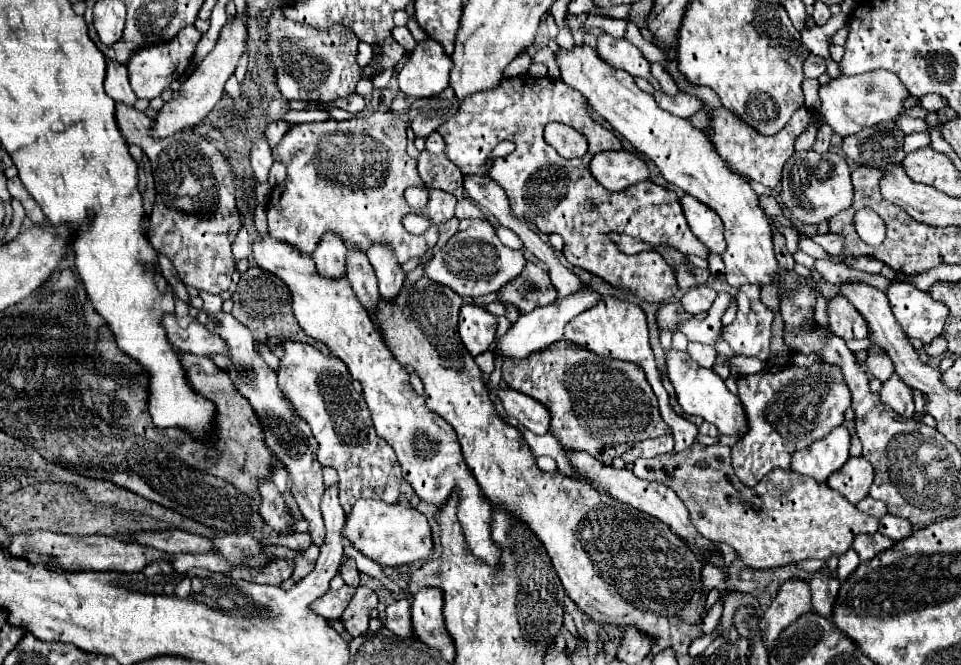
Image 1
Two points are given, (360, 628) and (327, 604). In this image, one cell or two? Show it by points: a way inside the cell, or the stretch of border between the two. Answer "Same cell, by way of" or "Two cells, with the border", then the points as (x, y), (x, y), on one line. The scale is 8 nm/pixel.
Two cells, with the border (338, 620), (343, 615), (343, 612), (347, 609), (349, 602), (351, 602), (351, 600), (353, 599), (356, 589)

